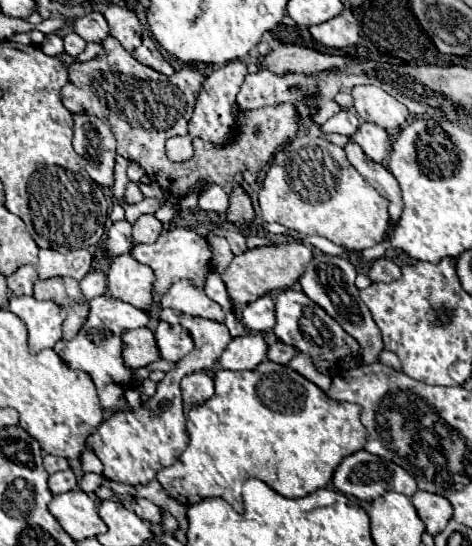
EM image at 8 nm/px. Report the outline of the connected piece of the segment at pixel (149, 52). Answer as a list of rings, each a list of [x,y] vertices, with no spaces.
[[[148,35],[142,37],[142,45],[134,51],[134,59],[138,59],[142,65],[148,65],[148,67],[152,67],[154,71],[164,73],[164,75],[168,75],[168,77],[174,73],[172,65],[162,57],[162,53],[158,51],[158,45],[156,45],[154,39],[148,37]]]

